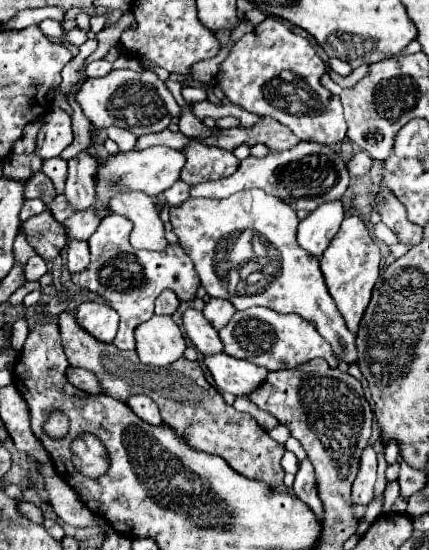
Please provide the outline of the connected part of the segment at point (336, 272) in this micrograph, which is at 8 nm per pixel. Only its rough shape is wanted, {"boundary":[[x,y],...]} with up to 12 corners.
{"boundary":[[346,215],[320,259],[348,329],[380,273],[380,249],[358,215]]}

